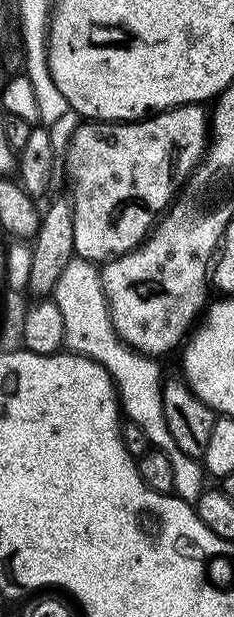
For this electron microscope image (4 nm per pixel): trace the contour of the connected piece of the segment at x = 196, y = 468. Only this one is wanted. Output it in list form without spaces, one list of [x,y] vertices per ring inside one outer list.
[[[74,258],[67,263],[60,275],[58,284],[54,286],[51,299],[63,314],[64,347],[68,351],[91,358],[99,362],[107,370],[107,374],[117,387],[119,407],[126,417],[137,423],[137,428],[150,441],[152,447],[159,449],[171,458],[171,470],[175,477],[176,495],[185,498],[190,494],[189,488],[200,489],[203,464],[201,460],[191,458],[175,446],[175,438],[171,438],[171,430],[167,430],[167,418],[163,414],[163,394],[161,385],[163,375],[156,359],[136,352],[130,344],[124,344],[111,322],[111,314],[107,306],[107,298],[103,294],[101,274],[98,265],[91,260]]]

